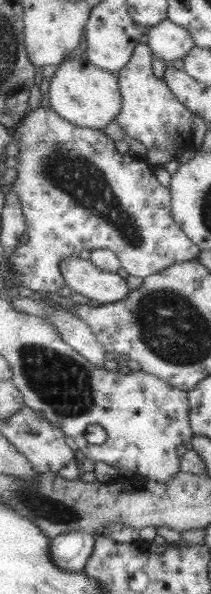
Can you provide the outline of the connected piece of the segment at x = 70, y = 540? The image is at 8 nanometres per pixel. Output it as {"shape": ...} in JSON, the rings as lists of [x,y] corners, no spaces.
{"shape":[[[70,531],[54,537],[52,550],[54,561],[66,571],[78,572],[85,568],[93,554],[97,535],[90,531]]]}

